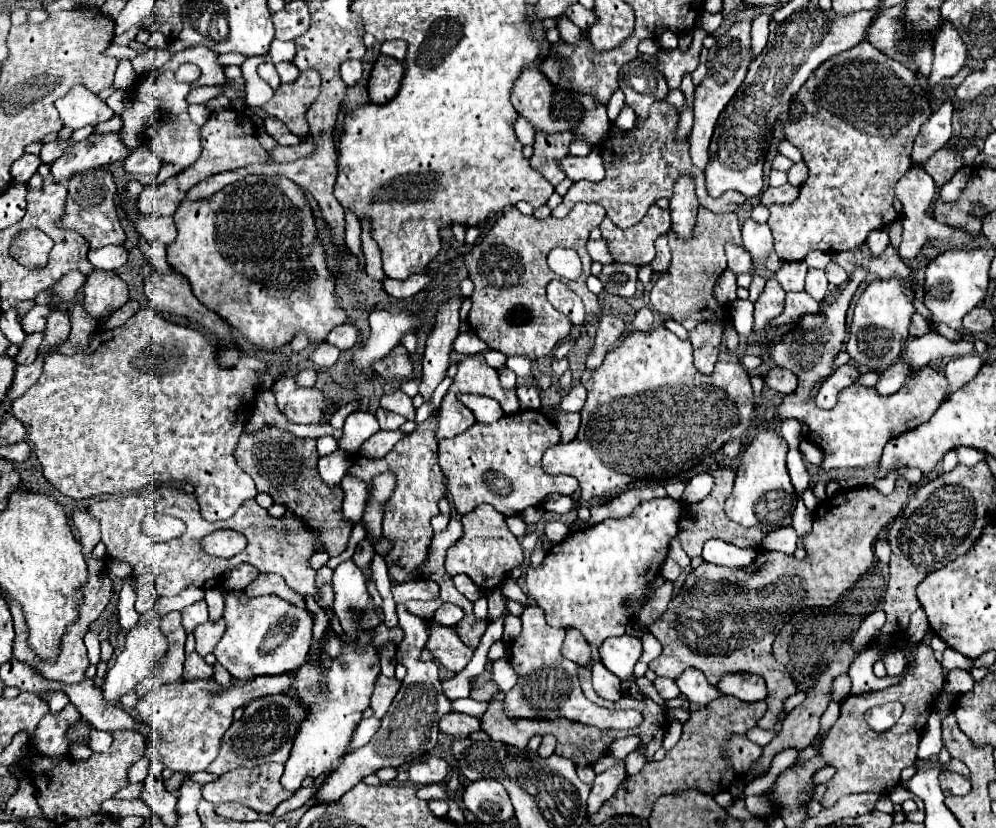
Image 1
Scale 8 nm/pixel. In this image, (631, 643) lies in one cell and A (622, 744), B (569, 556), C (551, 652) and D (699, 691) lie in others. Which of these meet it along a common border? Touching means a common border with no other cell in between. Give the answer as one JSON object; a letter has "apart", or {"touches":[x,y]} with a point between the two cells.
{"A":"apart","B":{"touches":[611,636]},"C":"apart","D":"apart"}

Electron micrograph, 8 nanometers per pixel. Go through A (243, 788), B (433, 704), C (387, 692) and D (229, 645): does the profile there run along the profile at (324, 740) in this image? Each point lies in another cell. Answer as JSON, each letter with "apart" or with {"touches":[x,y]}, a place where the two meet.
{"A":{"touches":[282,784]},"B":{"touches":[336,764]},"C":{"touches":[372,690]},"D":{"touches":[302,664]}}

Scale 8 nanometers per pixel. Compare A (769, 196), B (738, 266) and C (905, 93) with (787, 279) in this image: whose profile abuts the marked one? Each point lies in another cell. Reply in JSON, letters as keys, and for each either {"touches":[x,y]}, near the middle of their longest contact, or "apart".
{"A":"apart","B":"apart","C":{"touches":[793,261]}}

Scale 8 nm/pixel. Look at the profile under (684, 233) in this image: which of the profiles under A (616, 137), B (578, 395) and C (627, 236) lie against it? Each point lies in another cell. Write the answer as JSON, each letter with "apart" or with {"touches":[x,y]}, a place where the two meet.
{"A":{"touches":[693,184]},"B":"apart","C":{"touches":[670,218]}}

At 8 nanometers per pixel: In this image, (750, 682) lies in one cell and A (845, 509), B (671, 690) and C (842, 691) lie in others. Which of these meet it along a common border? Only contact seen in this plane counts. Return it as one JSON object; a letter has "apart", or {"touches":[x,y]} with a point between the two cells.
{"A":{"touches":[749,672]},"B":"apart","C":"apart"}

